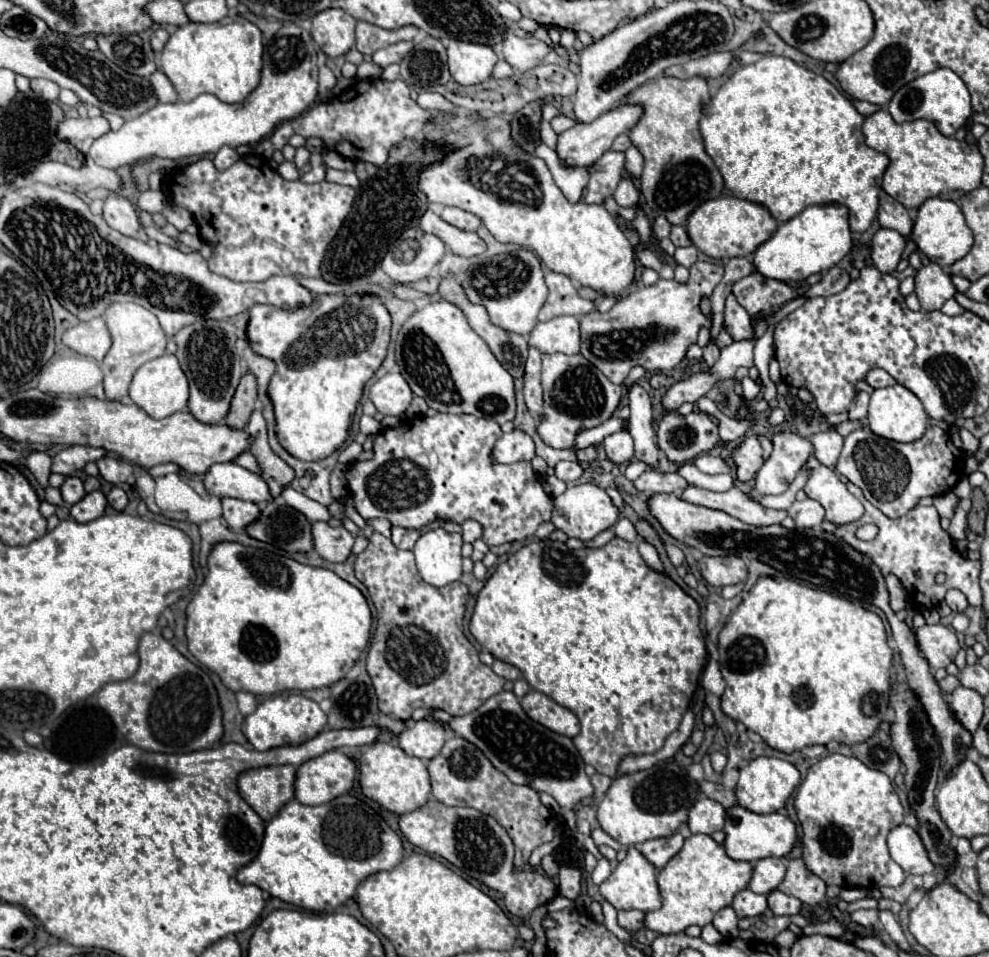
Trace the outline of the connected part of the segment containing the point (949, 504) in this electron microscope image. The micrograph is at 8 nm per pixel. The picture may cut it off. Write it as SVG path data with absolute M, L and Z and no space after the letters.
M949 491L949 493L943 493L943 495L937 495L935 497L935 507L939 511L941 517L953 517L953 511L955 511L955 505L957 505L957 497Z

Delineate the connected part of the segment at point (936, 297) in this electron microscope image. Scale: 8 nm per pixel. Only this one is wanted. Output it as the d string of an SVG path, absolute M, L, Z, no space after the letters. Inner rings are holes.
M929 263L915 273L915 295L923 311L937 311L951 299L957 289L951 283L951 275L943 273L937 263Z

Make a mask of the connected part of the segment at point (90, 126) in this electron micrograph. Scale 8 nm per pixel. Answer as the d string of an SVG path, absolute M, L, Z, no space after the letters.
M99 115L99 117L87 117L87 119L65 119L61 121L61 129L59 129L59 137L69 141L71 145L75 145L79 151L87 153L87 149L91 147L91 143L99 137L103 137L105 133L109 133L109 121Z

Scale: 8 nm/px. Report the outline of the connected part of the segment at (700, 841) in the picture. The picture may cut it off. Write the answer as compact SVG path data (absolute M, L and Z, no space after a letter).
M691 835L685 839L683 849L657 871L657 885L663 905L657 911L645 913L643 927L655 933L681 933L689 925L705 927L713 921L719 909L731 905L735 893L747 887L751 871L751 863L727 857L723 845L715 843L709 835Z

